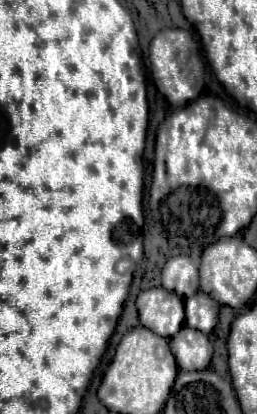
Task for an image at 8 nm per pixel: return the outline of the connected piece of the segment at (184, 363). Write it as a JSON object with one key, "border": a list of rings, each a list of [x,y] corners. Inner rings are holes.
{"border":[[[183,326],[171,340],[169,348],[177,358],[181,370],[205,370],[213,356],[213,346],[209,338],[193,328]]]}

